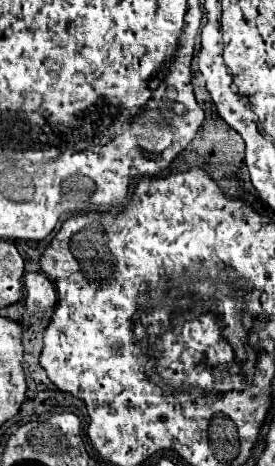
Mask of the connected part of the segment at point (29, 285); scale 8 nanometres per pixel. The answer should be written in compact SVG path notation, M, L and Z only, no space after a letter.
M27 273L25 275L25 291L27 291L27 311L49 311L55 307L55 289L49 279L41 273Z

